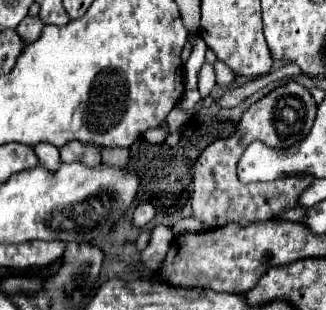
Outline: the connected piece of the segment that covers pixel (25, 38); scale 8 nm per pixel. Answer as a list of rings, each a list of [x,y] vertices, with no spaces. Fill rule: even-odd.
[[[26,16],[26,18],[16,26],[16,34],[20,36],[20,40],[22,40],[24,44],[32,44],[32,42],[40,36],[42,28],[44,28],[44,24],[42,24],[40,18],[30,18],[30,16]]]

